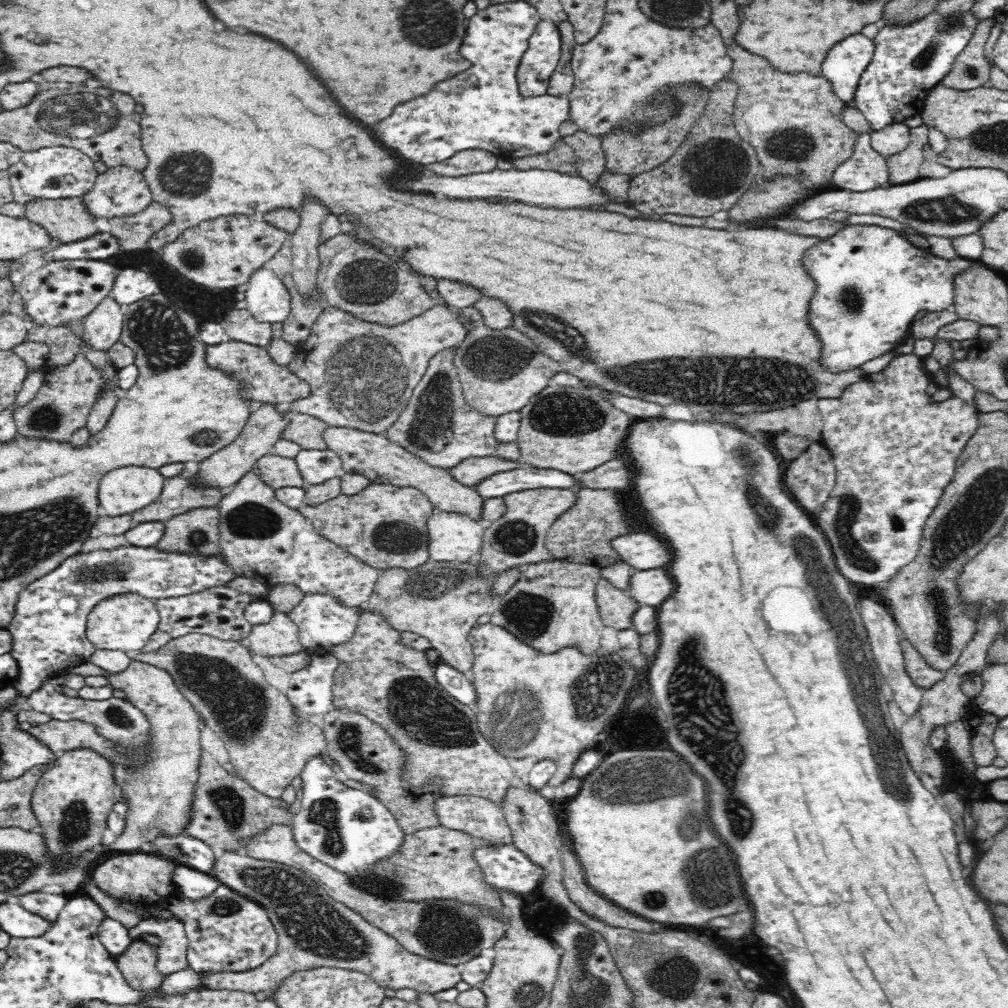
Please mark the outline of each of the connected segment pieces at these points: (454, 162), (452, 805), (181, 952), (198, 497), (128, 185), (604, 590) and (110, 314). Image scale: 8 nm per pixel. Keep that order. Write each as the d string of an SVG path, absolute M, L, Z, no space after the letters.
M472 148L460 150L442 162L428 164L422 168L428 168L428 170L442 174L442 176L464 176L494 170L498 159L496 153Z
M448 796L434 800L438 825L471 834L487 842L513 842L501 806L486 798Z
M177 917L164 920L160 918L141 919L128 930L130 937L137 940L141 934L154 934L158 937L155 948L156 972L165 976L186 970L189 966L189 938L181 919Z
M200 470L194 476L188 472L166 478L160 496L144 508L131 513L136 522L163 522L173 516L197 508L218 507L225 495L222 488L199 484Z
M113 166L108 167L104 172L97 176L93 190L82 196L85 210L91 214L95 220L116 218L130 218L136 216L154 204L154 196L150 191L149 184L141 171L132 166Z
M601 576L597 584L597 603L604 626L612 626L619 631L633 626L632 617L640 606L628 591L614 586Z
M108 295L92 313L83 318L85 330L82 339L92 350L107 352L121 338L123 318L120 305Z

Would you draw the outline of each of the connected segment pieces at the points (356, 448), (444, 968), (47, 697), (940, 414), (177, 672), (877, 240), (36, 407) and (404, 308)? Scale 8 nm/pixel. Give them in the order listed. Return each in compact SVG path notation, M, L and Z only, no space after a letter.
M328 427L323 432L327 448L340 457L343 473L356 473L376 484L414 487L421 490L433 504L435 511L459 512L482 522L486 498L475 487L458 482L450 470L431 466L418 455L388 440L381 433L364 432L346 427Z
M224 851L216 854L215 877L222 885L229 886L233 891L264 907L279 934L279 939L276 954L252 970L202 973L201 981L209 989L242 991L252 994L264 992L266 999L273 1000L274 993L292 973L322 967L353 970L366 974L384 989L390 988L395 992L403 988L413 988L420 993L433 995L435 992L454 988L457 982L462 981L461 966L436 962L434 959L428 959L405 950L393 936L370 924L350 906L346 906L330 896L319 884L316 884L298 868L280 865L278 862L269 860L261 861L248 854Z
M65 676L50 678L40 692L34 693L32 698L23 700L25 707L33 711L50 715L58 721L82 721L94 727L94 729L107 739L115 748L119 748L122 757L126 759L123 768L126 773L141 773L141 770L153 759L152 731L150 731L150 719L136 709L130 701L122 698L110 698L110 700L84 700L84 698L70 698L55 687L64 685Z
M907 354L894 357L886 368L880 371L867 373L860 382L847 386L844 393L838 398L823 398L818 400L819 412L822 419L822 444L831 452L833 463L837 471L836 484L830 498L821 506L818 516L815 517L818 528L829 539L832 552L835 556L836 566L851 584L866 584L877 586L880 582L888 582L893 579L903 566L909 565L921 548L922 533L925 530L926 521L937 508L941 501L944 489L950 484L958 470L957 460L963 453L966 443L977 433L979 427L979 411L974 404L970 404L962 398L952 396L942 402L936 402L932 395L926 393L926 389L932 382L931 375L923 366L922 358L916 354Z
M192 633L171 638L164 646L150 652L144 650L129 654L131 661L156 666L170 674L180 693L202 715L207 730L212 730L224 742L229 761L236 772L258 792L270 798L281 798L286 786L300 775L306 763L325 753L327 741L323 729L300 716L285 694L266 681L264 672L238 641L225 641L212 636Z
M856 225L844 228L832 238L822 239L808 249L802 260L808 274L818 284L810 306L810 324L824 342L822 364L830 372L858 368L865 362L893 350L925 314L952 310L955 297L955 278L964 271L982 266L980 260L942 260L927 249L915 247L895 230L882 226Z
M80 353L69 365L54 367L45 373L43 385L38 394L14 414L18 432L30 438L52 438L60 442L68 442L74 432L87 426L90 410L104 386L104 382L116 379L117 368L110 364L101 373Z
M338 234L327 238L318 247L321 261L317 274L317 288L323 292L326 305L350 311L356 318L381 326L395 326L426 313L436 305L416 276L400 270L384 252L372 250L368 244L356 240L352 234Z

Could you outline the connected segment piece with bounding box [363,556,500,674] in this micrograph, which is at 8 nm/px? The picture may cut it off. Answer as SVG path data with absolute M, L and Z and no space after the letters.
M479 556L465 563L430 560L416 569L386 569L363 607L383 614L396 630L427 638L431 648L439 653L439 661L464 674L471 674L474 653L469 634L478 618L490 613L493 604L500 598L493 592L494 580L494 575L481 574Z

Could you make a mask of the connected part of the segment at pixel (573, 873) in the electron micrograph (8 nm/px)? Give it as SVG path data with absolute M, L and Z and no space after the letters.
M563 844L561 857L563 858L563 883L566 892L571 901L592 919L598 919L614 928L625 928L641 933L662 933L662 930L666 930L662 924L654 924L654 922L648 922L648 919L638 918L638 916L622 910L620 906L610 904L608 900L600 898L598 894L594 894L586 884L582 866L578 864L576 856Z

